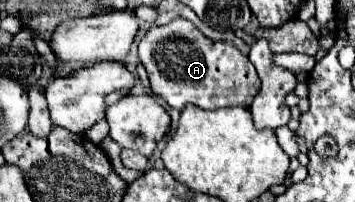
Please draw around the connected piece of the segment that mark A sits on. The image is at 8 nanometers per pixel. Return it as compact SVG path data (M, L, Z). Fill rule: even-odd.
M182 17L174 19L168 25L150 29L146 33L146 37L140 41L138 53L140 53L142 65L148 71L148 81L150 81L152 93L162 97L176 111L182 111L188 103L192 103L200 109L220 109L220 107L232 107L232 105L248 109L260 89L260 77L258 77L254 65L250 63L250 59L246 55L240 53L240 49L236 45L226 43L226 41L208 39L188 19L182 19Z

